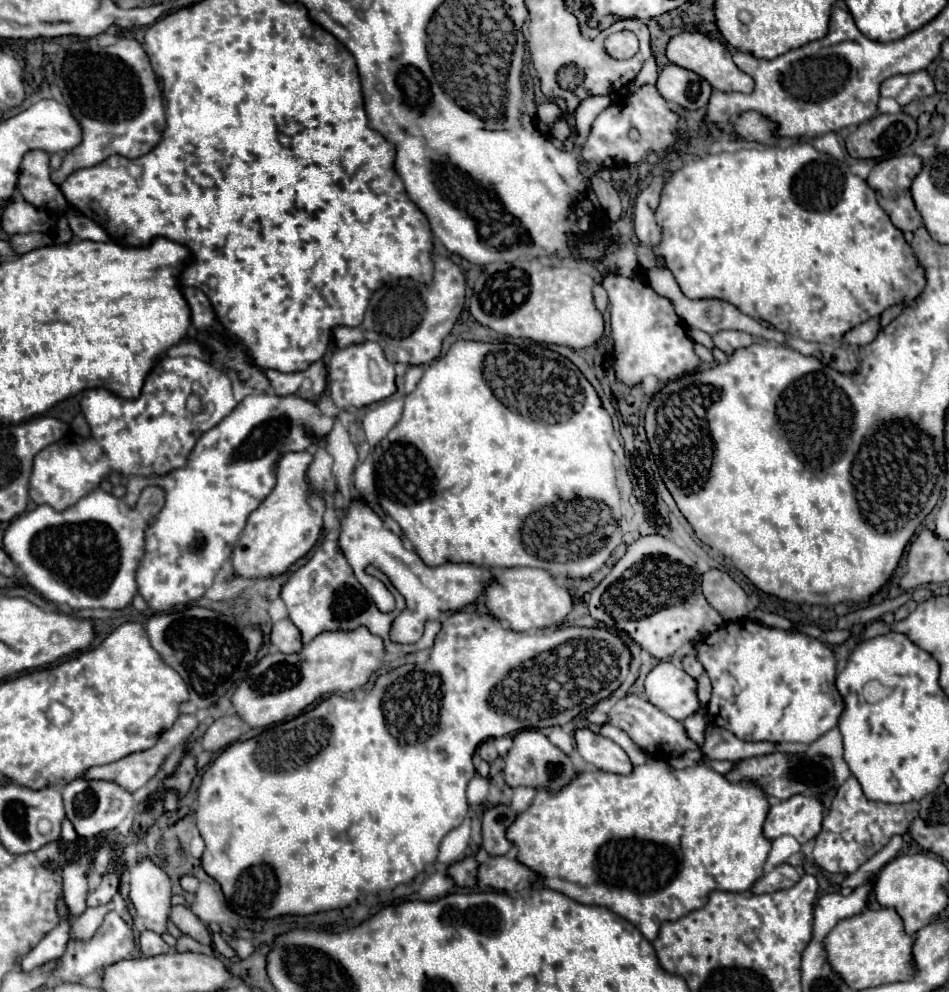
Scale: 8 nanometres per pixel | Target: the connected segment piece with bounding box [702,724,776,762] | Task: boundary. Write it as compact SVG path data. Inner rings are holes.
M710 724L706 728L706 742L702 746L704 758L718 758L718 760L746 760L746 758L754 758L754 756L766 756L772 754L776 750L776 744L772 742L744 742L740 738L736 738L732 732L718 728L714 724Z

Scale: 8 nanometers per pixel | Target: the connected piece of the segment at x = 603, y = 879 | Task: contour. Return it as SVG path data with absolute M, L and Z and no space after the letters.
M648 758L646 764L634 766L634 770L628 776L618 776L618 774L610 774L610 772L602 772L602 770L596 770L596 772L584 770L584 772L580 772L580 776L576 776L576 780L572 780L572 784L568 784L568 788L562 788L560 792L548 792L544 788L538 790L532 806L526 812L522 812L516 818L516 822L508 828L508 840L512 840L518 846L518 860L524 866L538 872L540 876L544 876L544 884L548 888L562 892L566 896L572 896L572 900L576 900L576 902L596 904L596 906L608 908L610 912L616 912L618 916L622 916L630 924L636 924L636 928L640 928L644 938L652 942L658 936L662 922L678 920L678 918L686 916L688 912L702 908L708 902L710 892L714 892L714 890L746 892L764 874L764 862L766 862L766 856L772 846L772 842L762 832L768 808L770 808L768 796L764 794L764 790L758 784L754 784L750 780L730 782L724 774L712 770L706 764L696 764L696 766L676 770L676 768L670 768L670 764L666 760Z

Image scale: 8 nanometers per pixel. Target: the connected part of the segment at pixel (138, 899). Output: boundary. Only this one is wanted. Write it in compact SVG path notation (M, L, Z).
M142 858L138 864L128 866L130 874L130 900L144 926L156 934L166 930L170 914L172 882L168 874L156 866L150 858Z

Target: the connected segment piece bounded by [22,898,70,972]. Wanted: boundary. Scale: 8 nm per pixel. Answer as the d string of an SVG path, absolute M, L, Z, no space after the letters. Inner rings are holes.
M60 898L58 900L58 914L60 914L60 924L52 930L52 932L48 932L48 936L44 936L26 956L24 956L24 960L22 960L22 970L24 972L32 972L34 968L38 968L38 966L42 966L44 962L48 962L48 960L54 960L54 958L58 958L62 952L64 952L64 948L66 948L66 942L68 942L68 932L70 932L70 922L68 922L68 918L66 918L66 904L64 904L64 900Z

